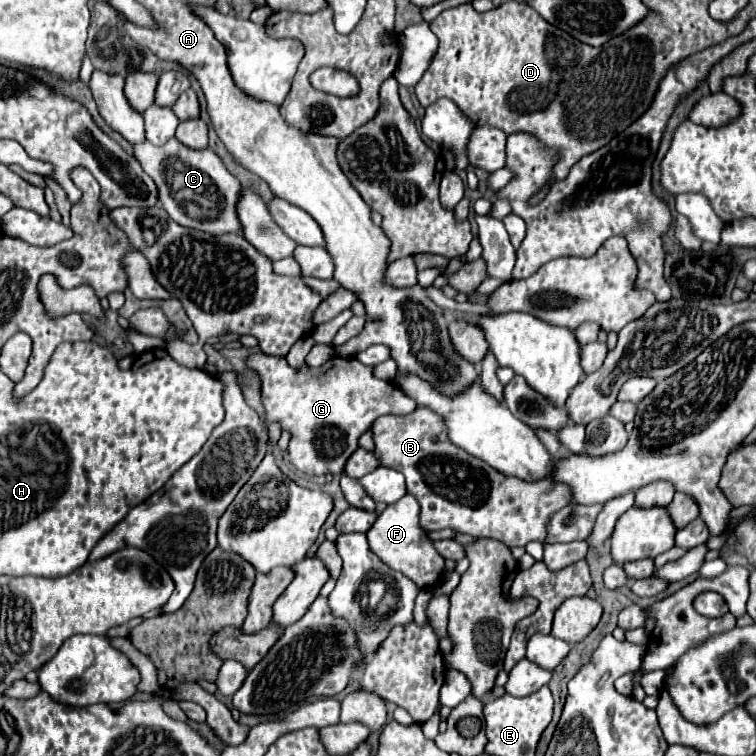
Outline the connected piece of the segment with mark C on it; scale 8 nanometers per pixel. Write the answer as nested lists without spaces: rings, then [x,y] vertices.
[[[171,137],[165,145],[153,145],[149,141],[137,143],[137,145],[133,145],[133,155],[137,157],[137,161],[145,169],[145,173],[151,175],[153,181],[157,183],[159,197],[161,197],[161,207],[169,213],[169,217],[173,217],[173,221],[177,221],[183,227],[199,229],[199,231],[213,233],[213,235],[239,233],[241,227],[239,227],[239,221],[237,221],[235,203],[237,203],[237,197],[239,197],[241,185],[227,171],[221,157],[213,149],[209,149],[209,147],[207,149],[191,149],[187,145],[181,145],[181,141],[177,141],[175,137]]]

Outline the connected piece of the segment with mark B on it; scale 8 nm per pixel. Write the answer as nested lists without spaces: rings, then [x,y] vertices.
[[[417,407],[409,417],[379,417],[371,431],[381,465],[401,471],[407,479],[407,493],[417,497],[425,531],[449,527],[479,539],[503,541],[507,547],[525,547],[529,541],[543,541],[549,513],[573,499],[569,485],[547,479],[527,483],[505,477],[453,445],[445,433],[443,417],[429,407]]]

